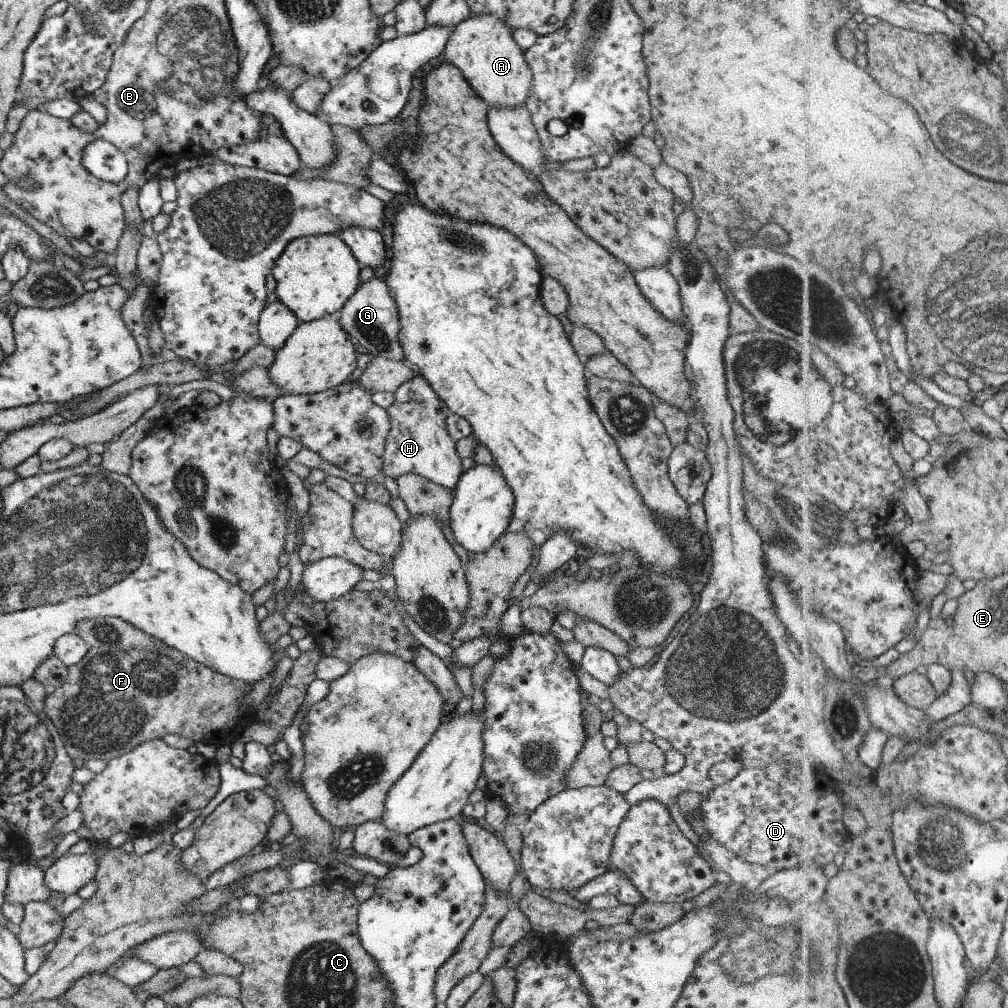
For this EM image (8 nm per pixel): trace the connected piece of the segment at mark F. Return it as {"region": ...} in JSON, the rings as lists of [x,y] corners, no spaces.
{"region":[[[89,647],[77,664],[67,667],[65,682],[50,694],[46,694],[38,710],[50,728],[59,736],[67,756],[71,759],[109,761],[131,752],[141,742],[160,739],[166,734],[176,734],[189,738],[194,743],[203,742],[217,748],[238,740],[243,728],[256,720],[280,730],[289,726],[303,703],[307,686],[316,679],[314,667],[321,657],[317,649],[301,652],[275,692],[272,704],[267,703],[268,700],[265,698],[259,702],[257,708],[251,708],[251,706],[241,707],[241,700],[251,692],[252,686],[241,680],[218,674],[215,670],[191,660],[185,654],[179,664],[167,656],[160,656],[147,650],[137,650],[137,648],[129,648],[125,652],[105,653],[100,649]]]}

